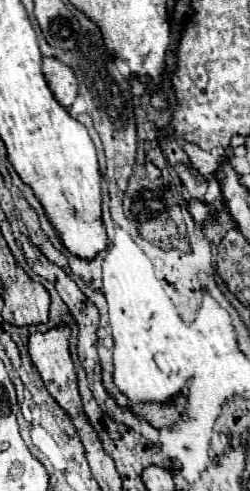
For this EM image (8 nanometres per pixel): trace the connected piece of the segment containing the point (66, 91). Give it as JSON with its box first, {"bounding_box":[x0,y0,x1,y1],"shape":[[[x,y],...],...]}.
{"bounding_box":[43,59,77,107],"shape":[[[43,59],[43,73],[49,81],[49,87],[53,95],[57,97],[61,107],[71,107],[71,103],[77,97],[77,79],[65,63],[59,59]]]}

